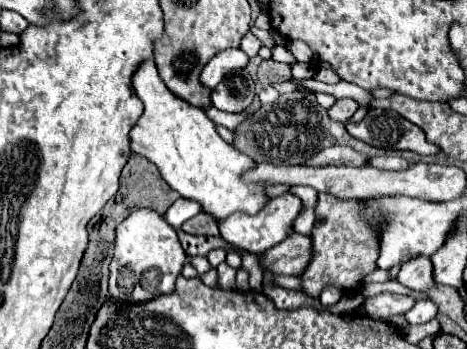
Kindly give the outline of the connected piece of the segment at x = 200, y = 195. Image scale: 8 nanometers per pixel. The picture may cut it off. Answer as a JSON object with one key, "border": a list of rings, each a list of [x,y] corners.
{"border":[[[153,60],[141,62],[131,80],[135,94],[145,106],[141,118],[129,132],[131,150],[153,162],[159,168],[163,180],[173,190],[177,190],[183,198],[197,200],[203,206],[203,212],[215,214],[219,222],[237,210],[247,214],[259,212],[269,200],[263,192],[267,186],[247,184],[241,180],[241,174],[255,166],[255,162],[237,148],[229,146],[217,134],[215,124],[207,118],[205,112],[177,98],[159,78]]]}

